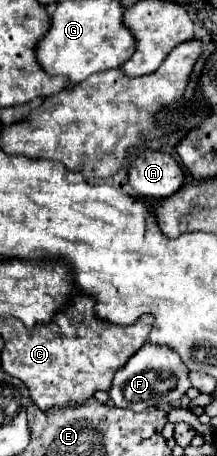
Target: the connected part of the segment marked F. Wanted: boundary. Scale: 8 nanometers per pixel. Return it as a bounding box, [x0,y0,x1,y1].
[110,342,190,412]

